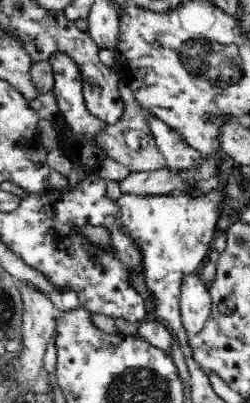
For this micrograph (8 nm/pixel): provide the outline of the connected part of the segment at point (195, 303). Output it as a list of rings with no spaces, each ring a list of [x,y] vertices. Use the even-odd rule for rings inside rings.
[[[200,271],[192,272],[184,276],[180,284],[180,309],[182,315],[183,327],[185,327],[186,335],[194,336],[203,329],[204,323],[211,317],[212,299],[207,284],[203,283]]]

